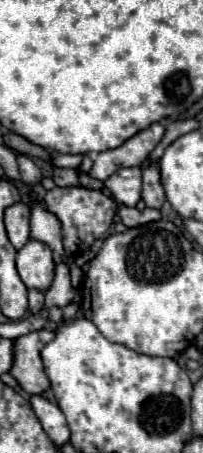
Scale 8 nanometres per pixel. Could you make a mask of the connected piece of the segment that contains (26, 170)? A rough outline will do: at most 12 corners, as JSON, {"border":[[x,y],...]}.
{"border":[[19,155],[19,171],[25,185],[41,183],[41,169]]}

